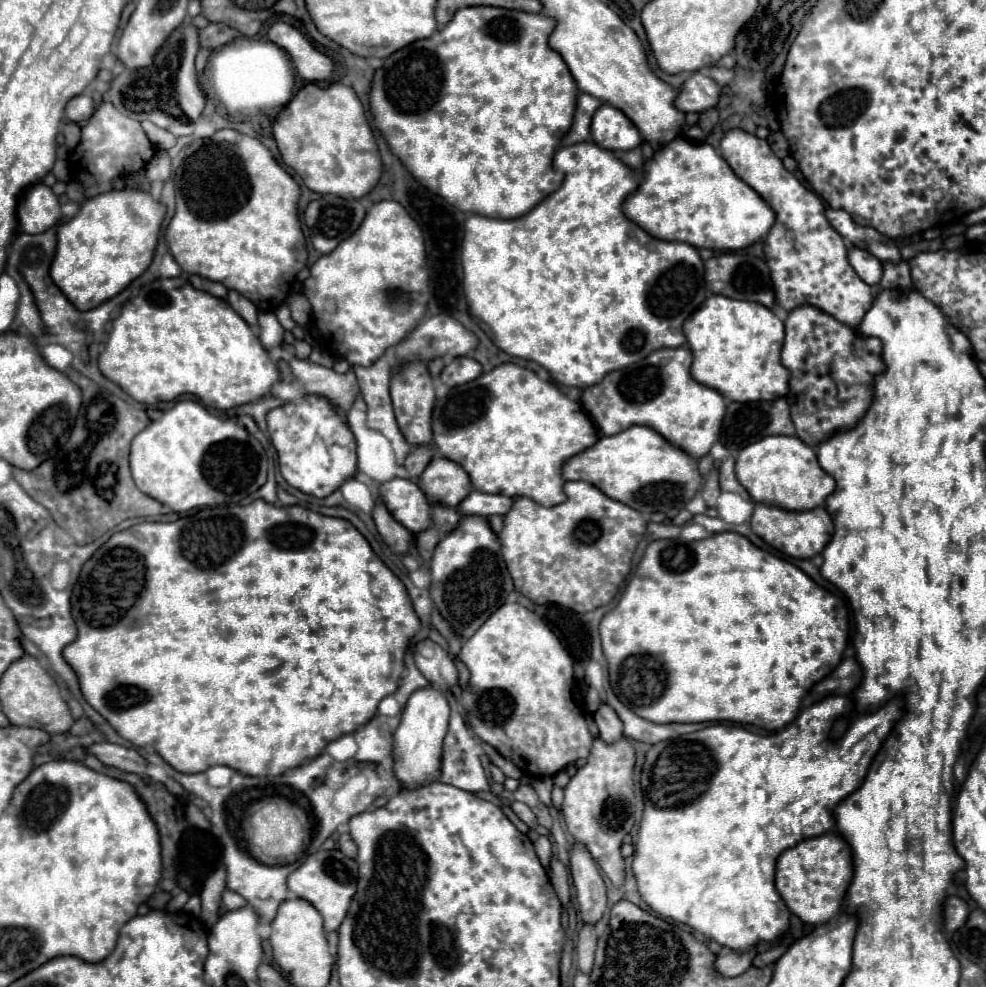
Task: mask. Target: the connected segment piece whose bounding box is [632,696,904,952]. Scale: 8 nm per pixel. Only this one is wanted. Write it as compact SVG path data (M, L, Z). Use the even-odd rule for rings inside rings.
M826 696L824 700L804 708L798 718L784 726L778 732L772 734L754 734L742 726L736 724L712 724L706 726L698 732L692 732L688 736L680 736L676 740L666 740L660 744L654 744L648 752L646 752L646 762L642 768L642 792L644 792L644 814L642 814L642 822L640 822L640 830L638 830L638 842L636 842L636 850L634 850L634 862L632 862L632 870L636 874L636 882L638 882L638 890L642 894L642 898L646 900L646 904L658 912L658 914L666 914L676 922L688 924L694 930L698 930L700 934L720 942L722 946L728 946L732 950L748 950L752 948L752 944L758 942L776 942L786 930L788 930L788 920L790 920L790 910L786 908L782 896L778 894L776 886L774 886L774 872L776 872L776 860L778 856L796 846L798 842L806 840L806 838L816 838L822 836L826 832L830 832L836 826L836 818L834 818L834 810L836 806L848 796L852 794L856 788L860 788L868 766L872 764L874 756L878 754L880 746L884 744L886 736L890 734L892 726L900 720L900 716L904 714L904 698L896 696L890 702L886 702L884 706L872 710L872 712L858 712L856 704L850 696ZM838 720L846 720L846 730L840 738L832 738L832 728Z

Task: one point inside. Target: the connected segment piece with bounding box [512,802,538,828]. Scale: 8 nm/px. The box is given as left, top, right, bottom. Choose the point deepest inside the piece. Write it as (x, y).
(522, 811)

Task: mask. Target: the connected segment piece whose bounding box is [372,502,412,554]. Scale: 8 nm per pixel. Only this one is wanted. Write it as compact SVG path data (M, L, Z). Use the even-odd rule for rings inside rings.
M378 502L372 510L372 518L376 522L376 528L380 532L380 536L384 538L384 542L398 554L408 552L408 544L412 534L390 514L390 510L386 508L384 502Z

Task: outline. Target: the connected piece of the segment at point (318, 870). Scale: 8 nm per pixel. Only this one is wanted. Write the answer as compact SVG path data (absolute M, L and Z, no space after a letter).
M338 848L336 850L318 850L316 854L310 854L306 862L292 872L288 878L288 890L292 896L308 900L324 918L326 932L336 930L352 902L352 896L356 894L356 882L358 882L358 864L354 858L344 856Z

